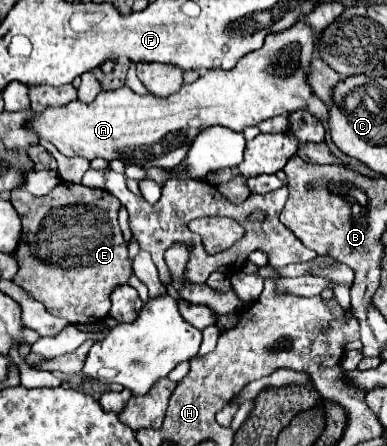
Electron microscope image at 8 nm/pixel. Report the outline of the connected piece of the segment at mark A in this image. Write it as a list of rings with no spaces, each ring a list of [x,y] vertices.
[[[298,20],[292,28],[276,34],[268,34],[262,48],[248,52],[238,60],[236,68],[232,70],[208,70],[192,84],[182,84],[182,88],[170,98],[144,94],[138,96],[130,88],[122,86],[116,90],[104,90],[96,96],[94,102],[84,104],[80,100],[74,100],[62,108],[46,108],[40,114],[32,114],[30,120],[26,120],[24,128],[38,134],[38,138],[44,138],[52,142],[60,154],[64,156],[82,156],[86,160],[94,158],[106,158],[114,160],[120,158],[126,164],[136,164],[140,168],[174,168],[186,158],[186,152],[198,136],[198,132],[210,128],[210,126],[226,126],[230,130],[242,132],[246,126],[256,126],[262,120],[290,114],[294,110],[306,110],[308,100],[312,96],[312,88],[306,80],[306,64],[310,64],[314,52],[314,34],[310,26],[306,26],[302,20]]]

